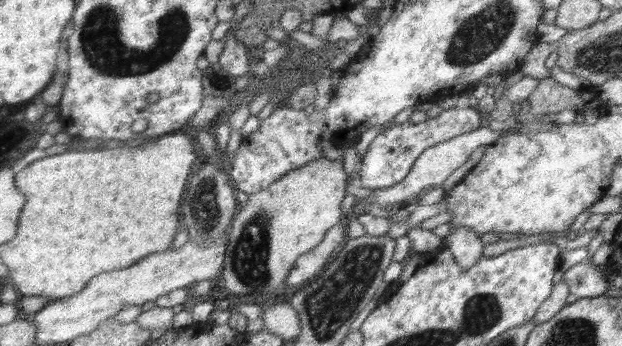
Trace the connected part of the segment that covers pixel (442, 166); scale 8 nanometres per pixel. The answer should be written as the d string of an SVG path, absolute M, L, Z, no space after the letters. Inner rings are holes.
M481 127L475 131L464 134L463 136L453 137L453 140L445 141L444 143L433 146L429 149L429 153L425 153L425 157L421 157L421 161L417 161L417 169L413 169L413 173L409 173L409 177L405 177L405 180L397 183L386 189L377 189L373 191L373 194L369 198L358 200L358 203L351 212L356 218L365 214L365 209L372 204L379 204L383 207L392 207L397 203L403 203L403 199L409 199L409 197L415 197L419 195L421 191L425 189L431 189L435 185L441 187L441 183L459 167L463 167L463 163L467 161L469 155L481 147L481 145L489 146L491 141L497 142L502 137L505 130L491 130L488 127Z

